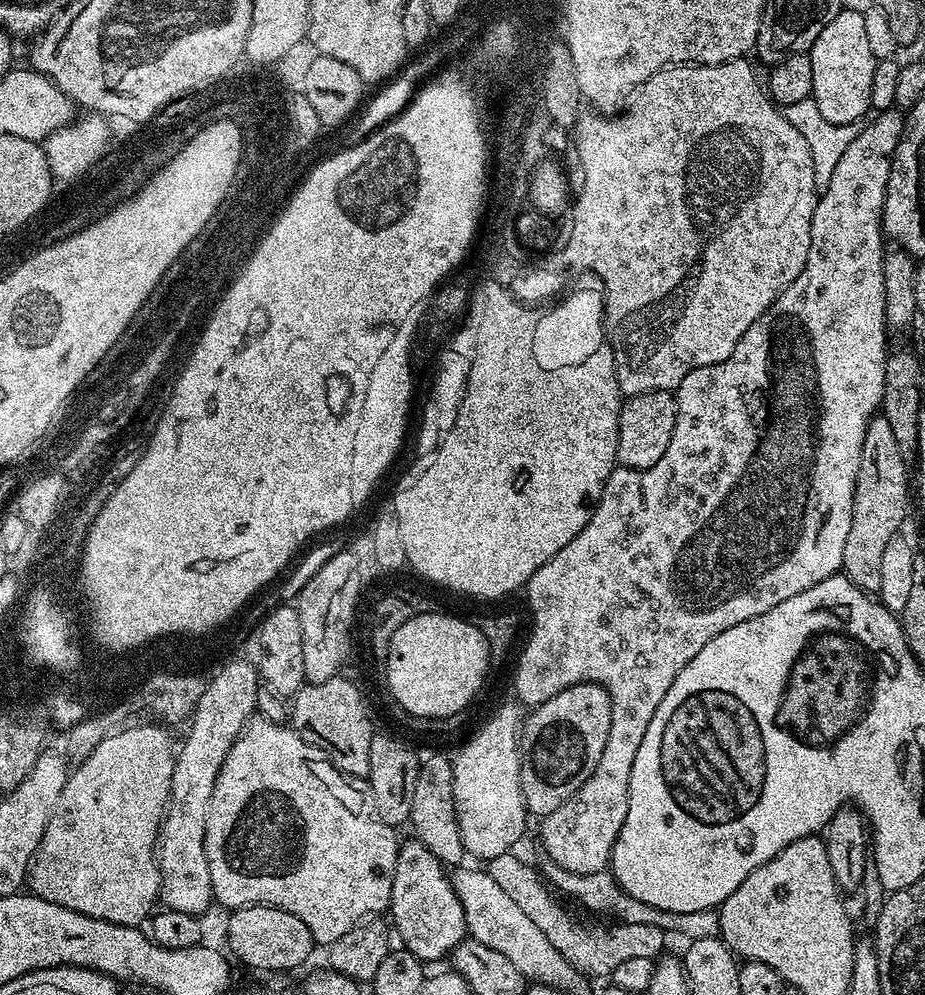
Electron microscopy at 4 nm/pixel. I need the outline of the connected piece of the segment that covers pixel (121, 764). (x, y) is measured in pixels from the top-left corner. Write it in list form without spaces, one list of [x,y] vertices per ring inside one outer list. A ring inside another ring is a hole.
[[[137,722],[98,743],[84,761],[69,771],[66,786],[58,794],[58,806],[54,806],[50,822],[46,822],[40,849],[28,870],[26,888],[31,895],[90,918],[131,928],[143,925],[143,920],[145,923],[153,915],[160,898],[160,824],[168,811],[178,751],[177,741],[172,741],[167,730],[156,722]]]

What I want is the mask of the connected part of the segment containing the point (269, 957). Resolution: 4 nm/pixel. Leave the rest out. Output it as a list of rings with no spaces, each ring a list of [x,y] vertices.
[[[251,904],[245,908],[231,909],[227,915],[227,951],[233,957],[236,955],[248,968],[257,968],[260,972],[288,972],[291,968],[302,967],[314,949],[306,922],[302,922],[302,918],[294,918],[294,914],[281,908]]]

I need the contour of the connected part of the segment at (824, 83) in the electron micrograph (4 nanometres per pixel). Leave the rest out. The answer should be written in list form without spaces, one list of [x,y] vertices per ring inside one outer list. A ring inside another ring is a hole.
[[[851,6],[841,8],[840,13],[826,25],[826,30],[818,34],[812,51],[807,53],[810,70],[814,70],[810,98],[826,122],[855,124],[863,121],[872,108],[870,86],[874,82],[877,58],[870,52],[869,43],[866,42],[863,18],[863,11],[855,12]]]

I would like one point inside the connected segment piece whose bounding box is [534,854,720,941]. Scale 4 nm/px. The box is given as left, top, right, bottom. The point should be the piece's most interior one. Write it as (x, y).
(599, 892)

